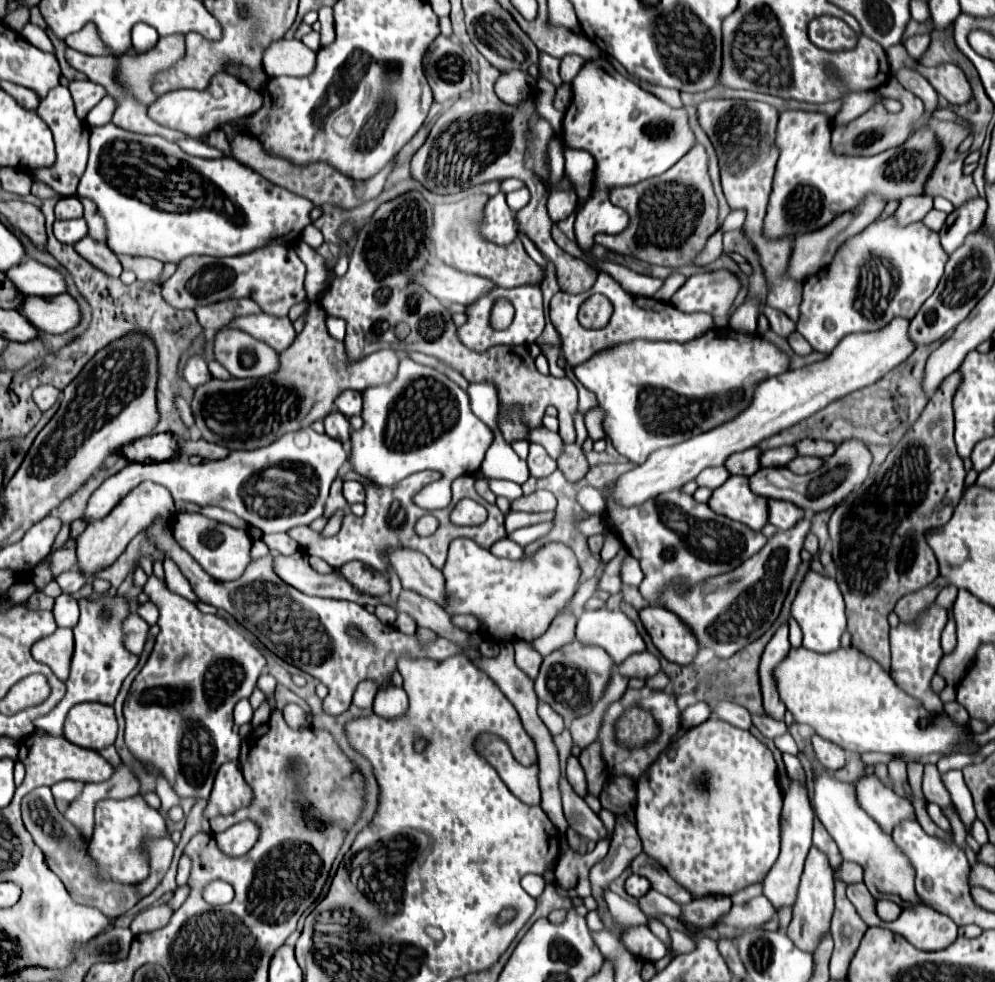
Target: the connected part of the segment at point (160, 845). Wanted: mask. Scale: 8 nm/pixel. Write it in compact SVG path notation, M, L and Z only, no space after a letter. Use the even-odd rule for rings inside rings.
M38 787L22 799L22 819L24 819L26 829L32 833L36 845L44 851L48 867L62 879L64 887L74 897L74 901L80 905L94 907L106 915L124 915L142 897L150 895L154 891L154 887L162 881L164 873L168 871L172 853L176 847L168 837L156 837L156 841L148 841L148 857L150 857L148 863L152 869L152 873L148 875L148 881L142 881L142 885L116 885L116 881L96 881L96 861L92 861L92 857L88 857L88 845L84 843L84 837L56 809L48 787Z

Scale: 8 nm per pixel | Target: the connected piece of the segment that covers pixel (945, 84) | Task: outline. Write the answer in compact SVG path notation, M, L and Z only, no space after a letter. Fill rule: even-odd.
M938 65L938 67L932 67L932 69L924 69L922 75L950 103L962 105L972 97L970 83L964 77L962 69L956 67L956 65Z

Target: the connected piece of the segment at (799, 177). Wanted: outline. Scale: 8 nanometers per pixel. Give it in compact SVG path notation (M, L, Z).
M806 111L780 113L776 145L780 149L780 159L764 219L764 233L768 237L816 231L828 225L836 215L856 207L868 193L882 193L890 197L890 201L920 195L940 155L936 135L928 129L920 129L896 149L872 157L840 157L832 153L828 119L822 113Z

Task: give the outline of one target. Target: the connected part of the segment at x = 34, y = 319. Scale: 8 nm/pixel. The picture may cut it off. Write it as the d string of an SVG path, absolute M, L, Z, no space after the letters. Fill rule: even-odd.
M60 293L58 297L32 297L32 295L24 295L24 297L28 297L28 301L24 301L24 309L20 309L20 313L32 325L36 325L36 329L40 329L40 331L60 335L60 333L66 333L68 329L76 327L80 321L78 303L68 293Z

